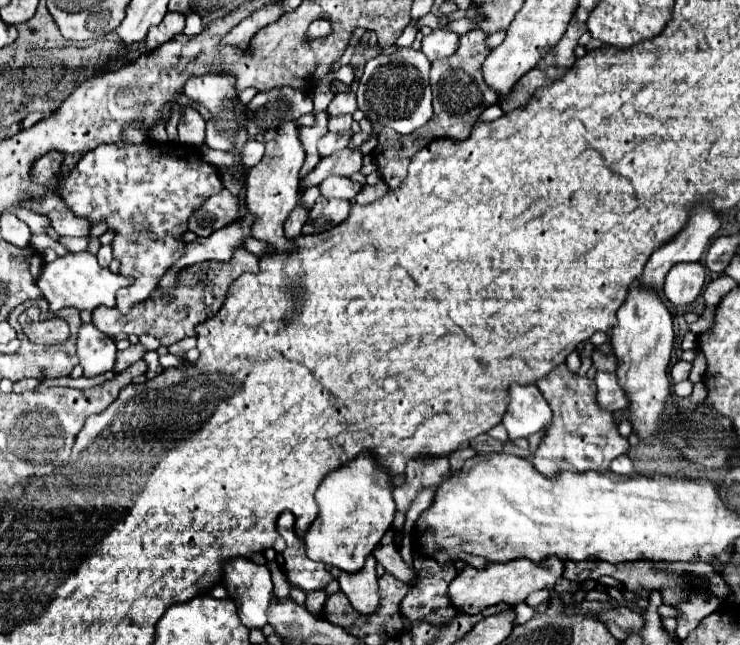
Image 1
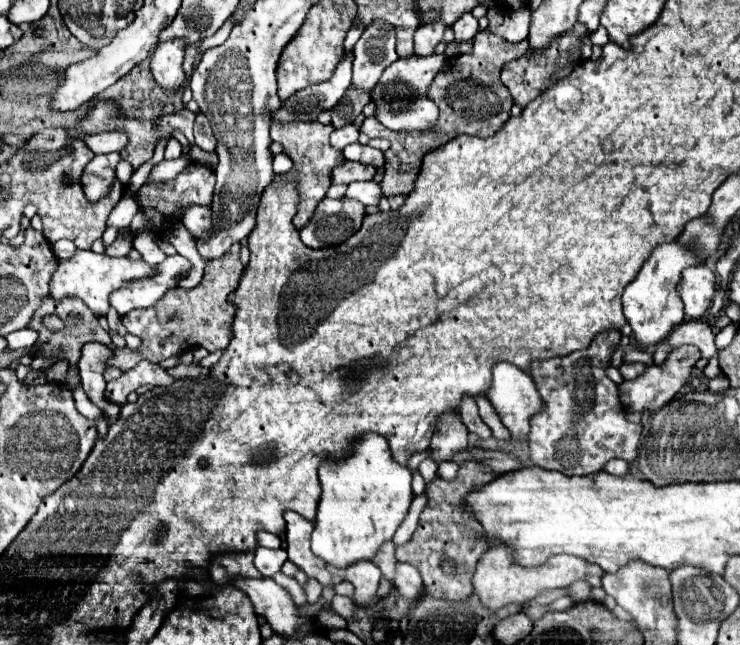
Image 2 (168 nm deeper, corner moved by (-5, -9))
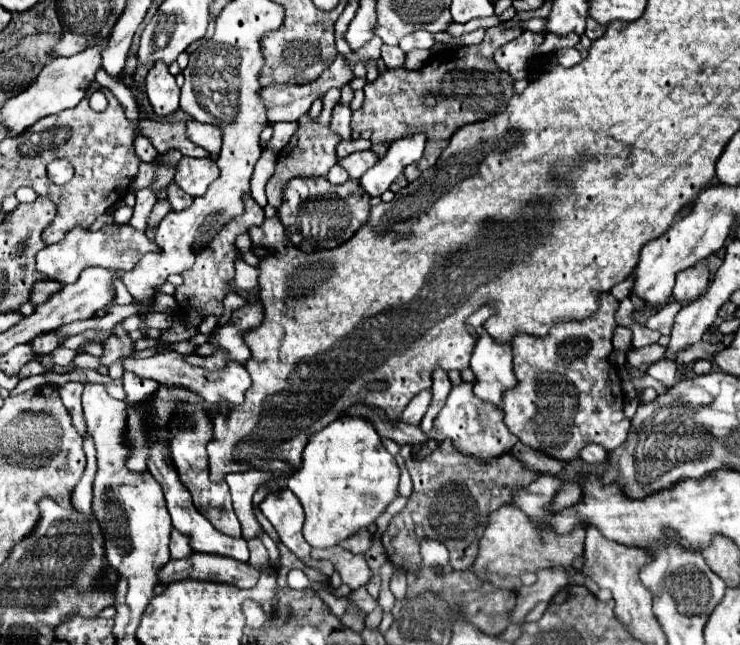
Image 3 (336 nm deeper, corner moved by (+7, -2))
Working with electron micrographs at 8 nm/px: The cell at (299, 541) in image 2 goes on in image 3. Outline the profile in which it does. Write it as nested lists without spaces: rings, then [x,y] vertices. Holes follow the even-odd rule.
[[[284,489],[280,495],[268,495],[260,503],[262,513],[268,517],[268,521],[274,525],[274,529],[280,535],[280,541],[300,559],[304,565],[320,569],[320,563],[310,557],[310,547],[302,537],[302,523],[304,523],[304,511],[300,501],[296,501],[296,495],[290,489]]]

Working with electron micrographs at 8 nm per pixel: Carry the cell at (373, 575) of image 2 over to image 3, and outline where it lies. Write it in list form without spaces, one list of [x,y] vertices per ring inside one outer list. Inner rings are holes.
[[[340,545],[332,549],[312,549],[314,559],[330,559],[334,569],[340,573],[342,583],[348,585],[352,591],[366,585],[370,579],[370,569],[366,565],[366,559],[354,553],[348,553]]]

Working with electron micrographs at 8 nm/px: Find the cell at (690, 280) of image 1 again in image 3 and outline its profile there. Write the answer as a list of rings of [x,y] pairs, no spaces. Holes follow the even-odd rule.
[[[700,263],[700,265],[694,265],[694,267],[680,271],[676,275],[674,299],[682,305],[698,299],[706,291],[708,281],[710,281],[710,273],[708,273],[706,263]]]

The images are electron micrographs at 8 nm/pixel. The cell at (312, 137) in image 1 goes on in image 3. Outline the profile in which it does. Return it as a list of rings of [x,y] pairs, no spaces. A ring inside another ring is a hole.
[[[326,95],[324,97],[324,109],[322,113],[312,119],[310,115],[304,115],[298,119],[298,129],[296,133],[292,135],[292,139],[288,141],[288,145],[284,147],[280,159],[278,159],[278,165],[276,165],[276,171],[274,175],[268,179],[266,183],[266,197],[268,197],[268,205],[272,207],[280,207],[282,205],[282,193],[284,193],[284,187],[290,179],[294,177],[326,177],[330,167],[336,165],[338,157],[336,157],[336,145],[340,141],[340,137],[336,137],[336,133],[330,131],[330,113],[332,113],[332,107],[336,105],[338,101],[338,95]]]

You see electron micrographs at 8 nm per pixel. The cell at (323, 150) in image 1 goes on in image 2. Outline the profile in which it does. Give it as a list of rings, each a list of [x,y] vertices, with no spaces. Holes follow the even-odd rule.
[[[346,124],[338,130],[334,130],[330,136],[330,144],[338,150],[344,150],[344,146],[348,146],[352,142],[358,142],[358,128],[354,124]]]

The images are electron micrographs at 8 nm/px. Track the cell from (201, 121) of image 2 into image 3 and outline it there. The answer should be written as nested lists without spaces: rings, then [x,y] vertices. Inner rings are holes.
[[[190,119],[190,121],[188,121],[186,137],[188,137],[192,143],[204,147],[210,155],[216,155],[216,153],[220,151],[220,145],[222,145],[222,141],[220,141],[220,129],[216,129],[216,127],[210,125],[210,123],[200,123],[200,121],[196,121],[196,119]]]

